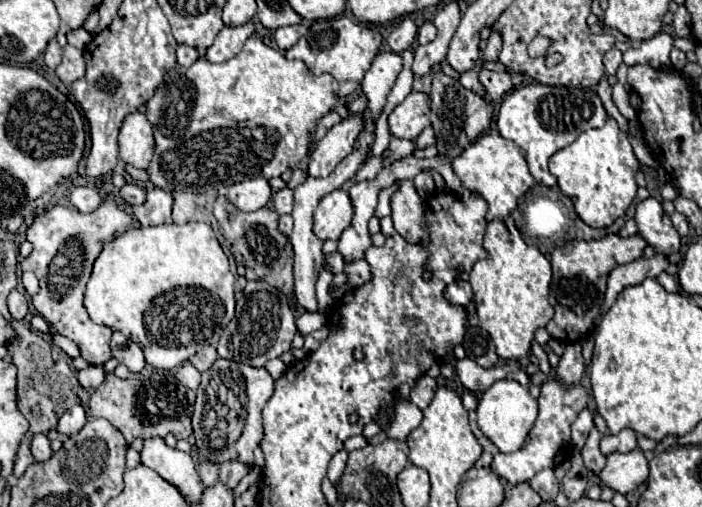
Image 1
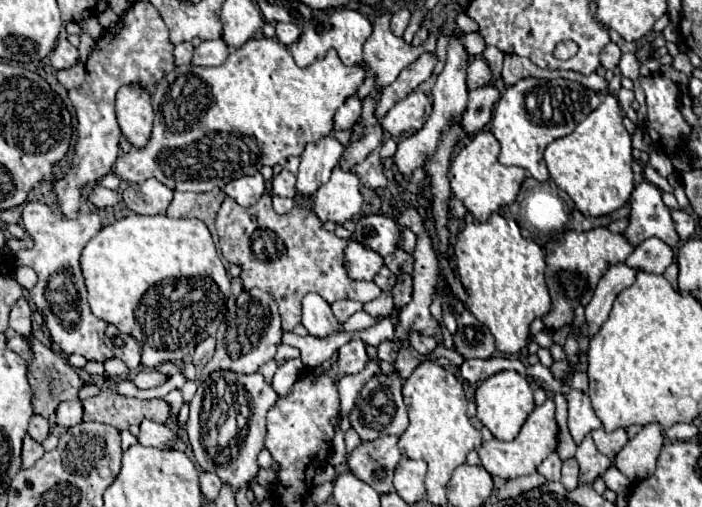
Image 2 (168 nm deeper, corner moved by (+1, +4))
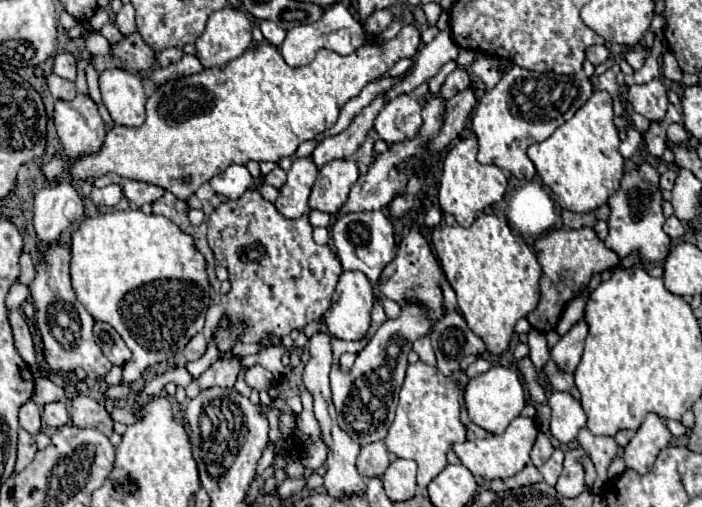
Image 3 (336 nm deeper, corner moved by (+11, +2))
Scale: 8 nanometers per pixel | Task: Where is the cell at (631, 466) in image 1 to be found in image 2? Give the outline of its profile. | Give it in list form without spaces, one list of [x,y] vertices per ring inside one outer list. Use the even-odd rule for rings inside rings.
[[[650,423],[642,427],[642,431],[636,437],[632,437],[620,453],[616,453],[614,467],[620,473],[624,473],[630,479],[630,483],[644,481],[654,473],[662,445],[664,445],[664,437],[660,425]]]

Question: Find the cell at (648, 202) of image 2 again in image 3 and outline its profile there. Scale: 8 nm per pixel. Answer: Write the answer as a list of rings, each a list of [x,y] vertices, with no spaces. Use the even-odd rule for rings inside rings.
[[[644,161],[640,167],[626,171],[620,189],[608,199],[610,207],[610,217],[608,217],[608,237],[604,239],[606,247],[616,251],[620,259],[628,257],[630,253],[638,251],[640,259],[648,265],[664,261],[668,251],[670,251],[670,237],[662,231],[664,225],[664,215],[662,215],[662,193],[660,193],[660,173],[656,167],[648,161]]]

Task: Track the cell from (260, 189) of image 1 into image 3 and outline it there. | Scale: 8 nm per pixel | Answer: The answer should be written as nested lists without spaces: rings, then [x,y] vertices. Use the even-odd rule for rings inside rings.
[[[232,163],[232,165],[228,165],[228,169],[224,173],[214,175],[210,179],[210,185],[214,187],[216,193],[236,201],[244,195],[246,189],[252,187],[252,175],[248,173],[248,169],[244,165]]]

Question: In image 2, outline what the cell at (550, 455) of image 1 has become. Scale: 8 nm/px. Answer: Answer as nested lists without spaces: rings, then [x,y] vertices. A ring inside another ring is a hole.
[[[548,397],[540,407],[536,407],[530,417],[526,419],[526,423],[522,425],[522,431],[520,435],[510,441],[510,443],[504,443],[504,441],[498,441],[498,439],[492,439],[488,443],[484,443],[480,449],[478,449],[478,455],[480,455],[480,463],[482,467],[490,473],[490,475],[496,475],[496,477],[502,477],[502,479],[514,479],[514,477],[522,477],[522,475],[530,475],[536,471],[536,467],[550,455],[554,453],[558,447],[558,423],[554,419],[554,401],[552,397]]]

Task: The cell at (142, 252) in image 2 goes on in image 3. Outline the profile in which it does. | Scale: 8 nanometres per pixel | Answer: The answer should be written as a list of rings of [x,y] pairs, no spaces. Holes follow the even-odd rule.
[[[140,209],[88,217],[72,231],[70,249],[70,275],[78,301],[96,321],[112,325],[132,351],[132,359],[124,365],[124,383],[134,383],[140,379],[146,367],[172,359],[198,331],[202,331],[204,315],[210,305],[206,261],[194,247],[194,239],[182,233],[170,219],[146,215]]]

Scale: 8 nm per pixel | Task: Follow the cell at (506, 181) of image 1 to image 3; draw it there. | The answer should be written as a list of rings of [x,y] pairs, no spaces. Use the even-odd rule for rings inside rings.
[[[474,135],[458,139],[446,153],[444,163],[442,163],[442,179],[440,179],[440,189],[438,189],[438,201],[444,213],[454,215],[454,219],[462,227],[470,227],[476,219],[476,213],[482,211],[484,207],[500,201],[506,191],[506,175],[500,167],[496,165],[482,165],[476,161],[478,153],[478,141]]]

